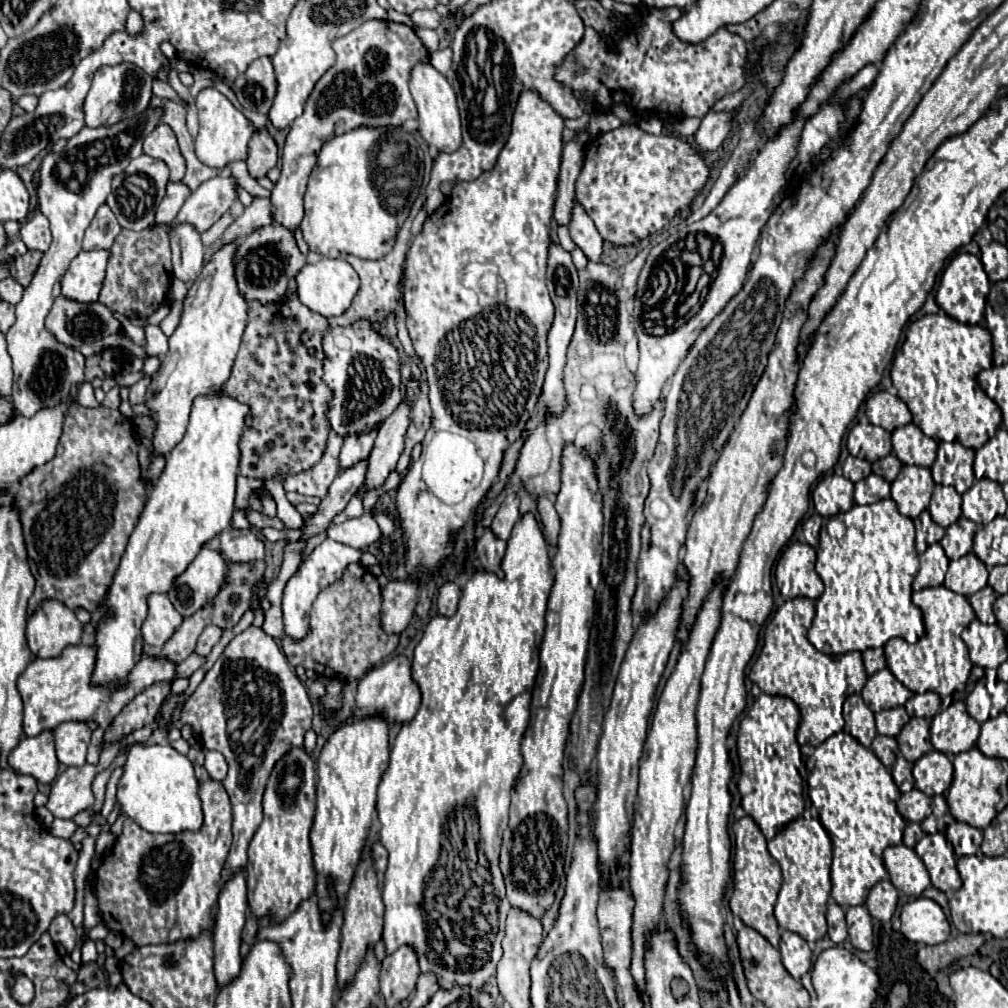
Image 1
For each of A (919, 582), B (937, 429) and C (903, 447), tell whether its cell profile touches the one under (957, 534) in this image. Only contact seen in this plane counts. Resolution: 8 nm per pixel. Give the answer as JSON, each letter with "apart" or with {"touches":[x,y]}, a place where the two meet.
{"A":{"touches":[944,552]},"B":"apart","C":"apart"}

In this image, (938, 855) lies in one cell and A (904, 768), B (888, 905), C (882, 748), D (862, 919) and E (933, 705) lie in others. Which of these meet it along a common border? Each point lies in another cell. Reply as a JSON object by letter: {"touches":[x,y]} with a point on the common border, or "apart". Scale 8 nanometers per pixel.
{"A":"apart","B":"apart","C":"apart","D":"apart","E":"apart"}

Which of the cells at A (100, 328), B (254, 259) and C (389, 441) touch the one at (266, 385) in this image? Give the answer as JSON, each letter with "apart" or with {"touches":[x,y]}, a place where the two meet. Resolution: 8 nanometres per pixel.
{"A":"apart","B":{"touches":[266,303]},"C":"apart"}

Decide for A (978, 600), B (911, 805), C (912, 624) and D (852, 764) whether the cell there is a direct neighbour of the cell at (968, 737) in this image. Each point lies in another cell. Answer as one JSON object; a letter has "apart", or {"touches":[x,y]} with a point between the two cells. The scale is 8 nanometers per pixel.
{"A":"apart","B":"apart","C":"apart","D":"apart"}

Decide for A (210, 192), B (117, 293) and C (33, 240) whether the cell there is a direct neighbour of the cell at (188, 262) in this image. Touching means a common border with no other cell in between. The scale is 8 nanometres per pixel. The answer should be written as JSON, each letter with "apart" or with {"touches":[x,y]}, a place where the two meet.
{"A":{"touches":[187,223]},"B":{"touches":[170,252]},"C":"apart"}

